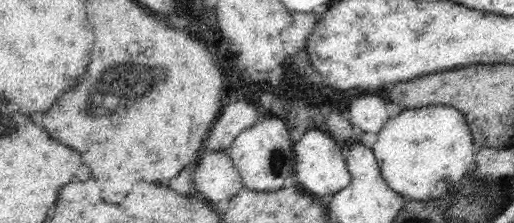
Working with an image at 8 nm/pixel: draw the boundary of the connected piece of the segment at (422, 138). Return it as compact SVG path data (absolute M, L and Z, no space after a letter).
M423 106L421 108L403 109L403 112L389 122L377 133L377 140L372 151L379 162L382 177L391 190L404 196L407 200L431 200L443 197L455 190L455 184L463 178L475 162L476 149L465 118L449 106Z

